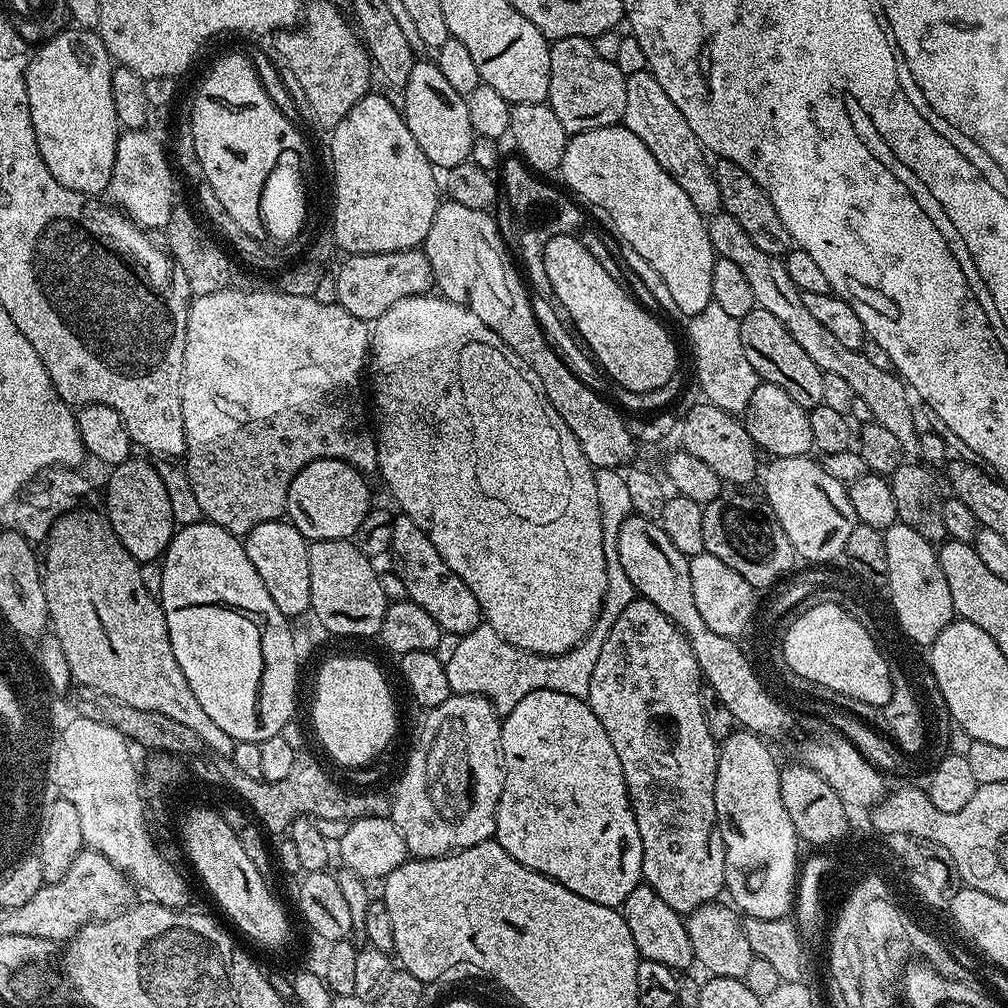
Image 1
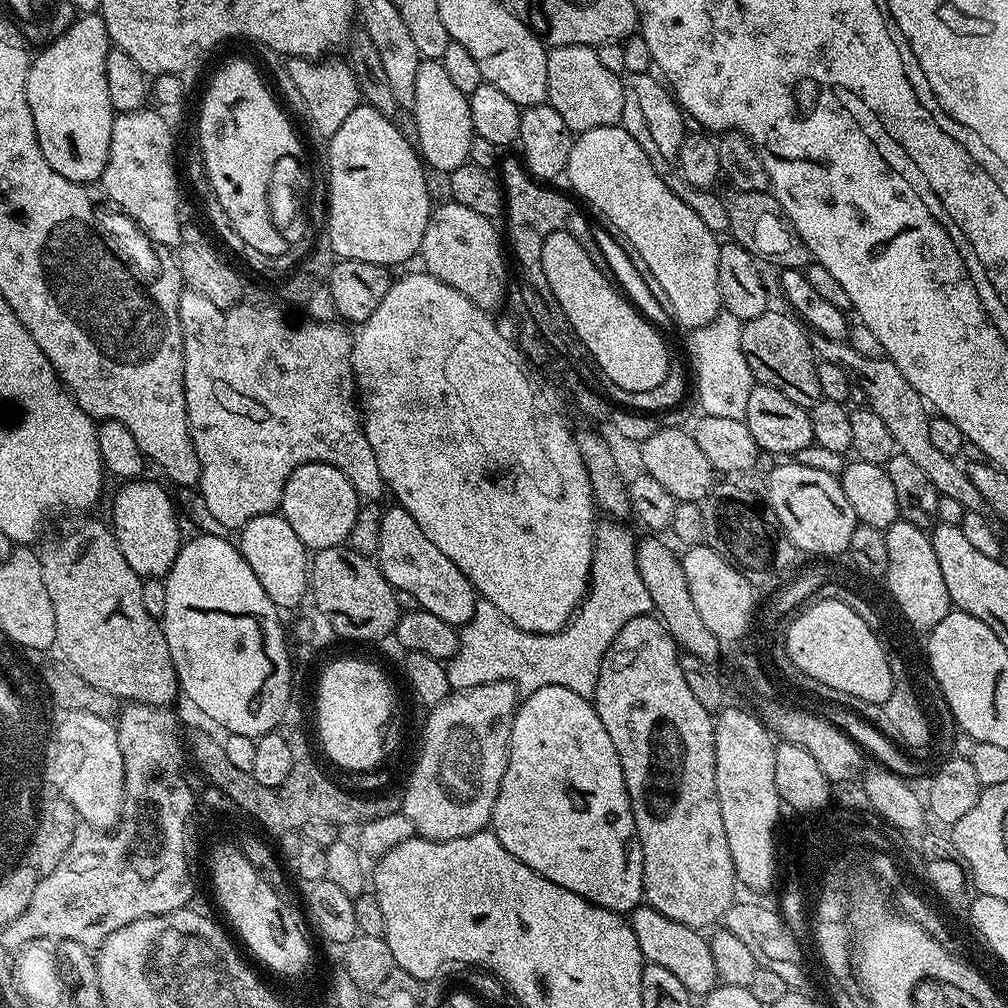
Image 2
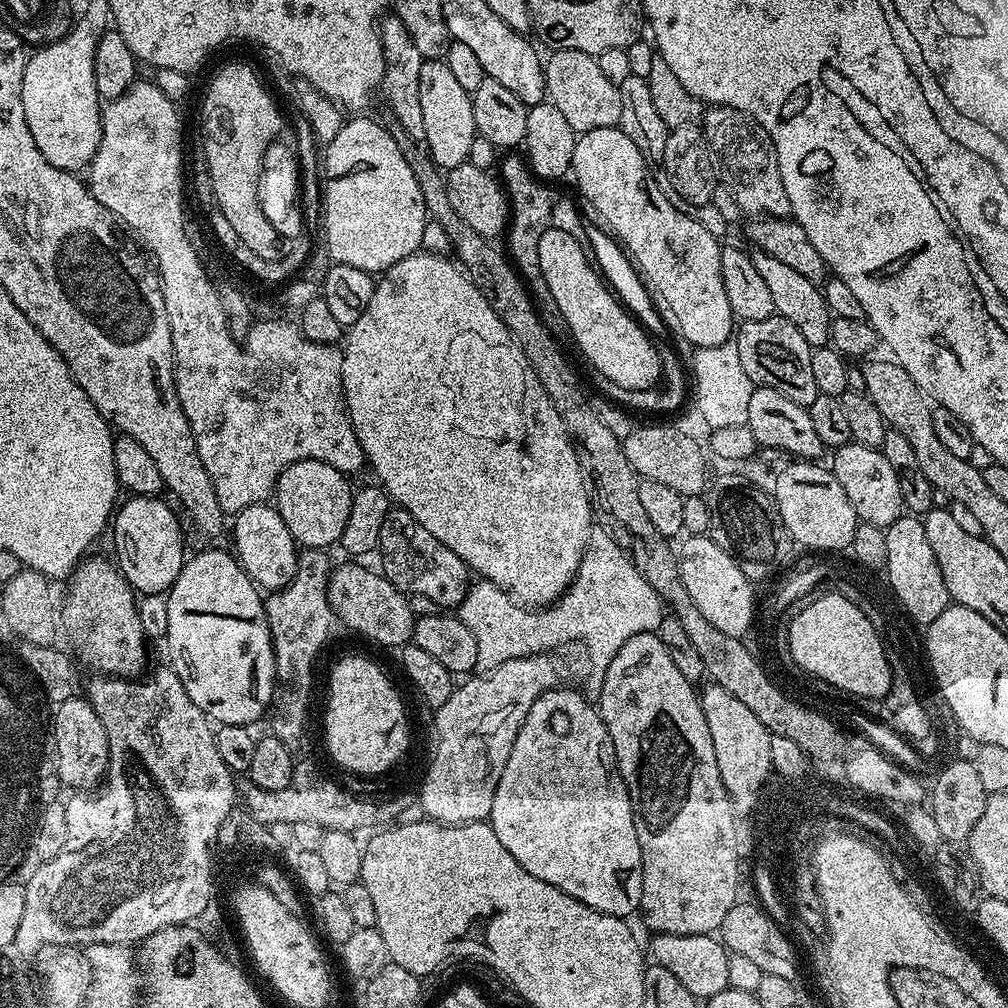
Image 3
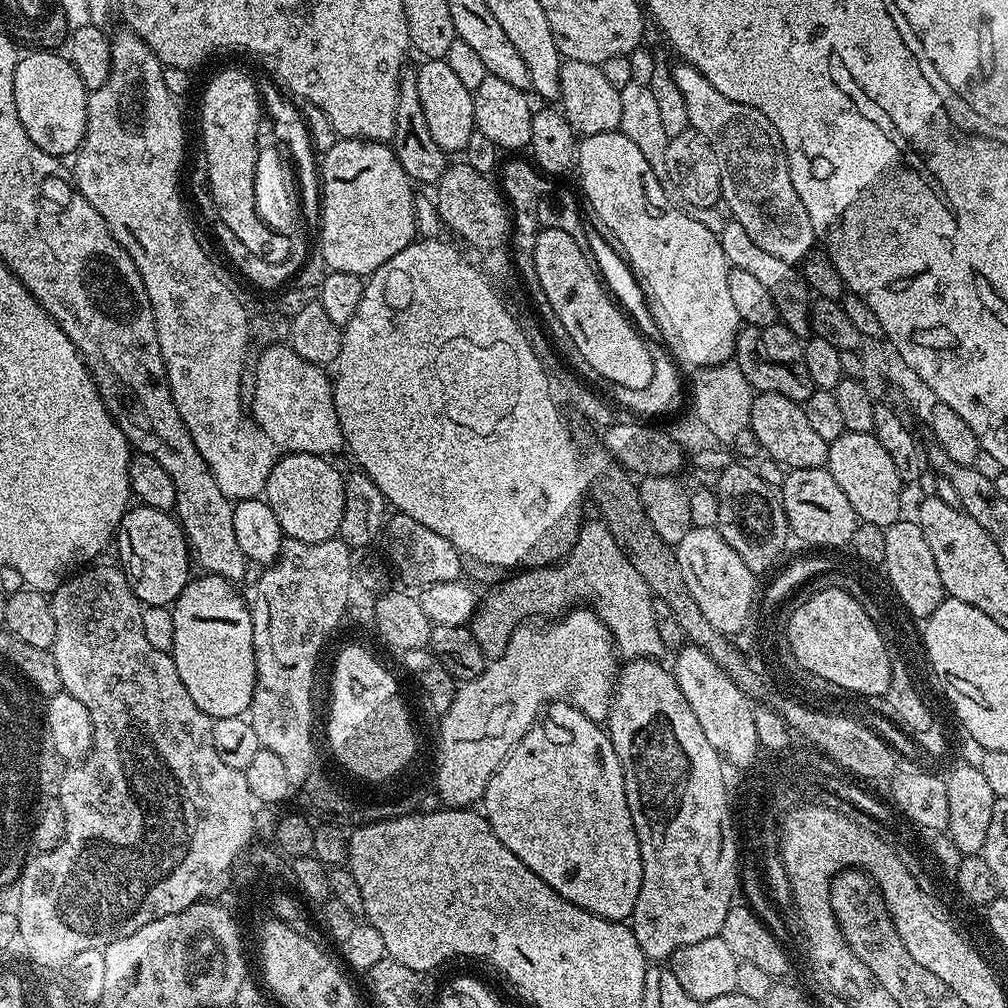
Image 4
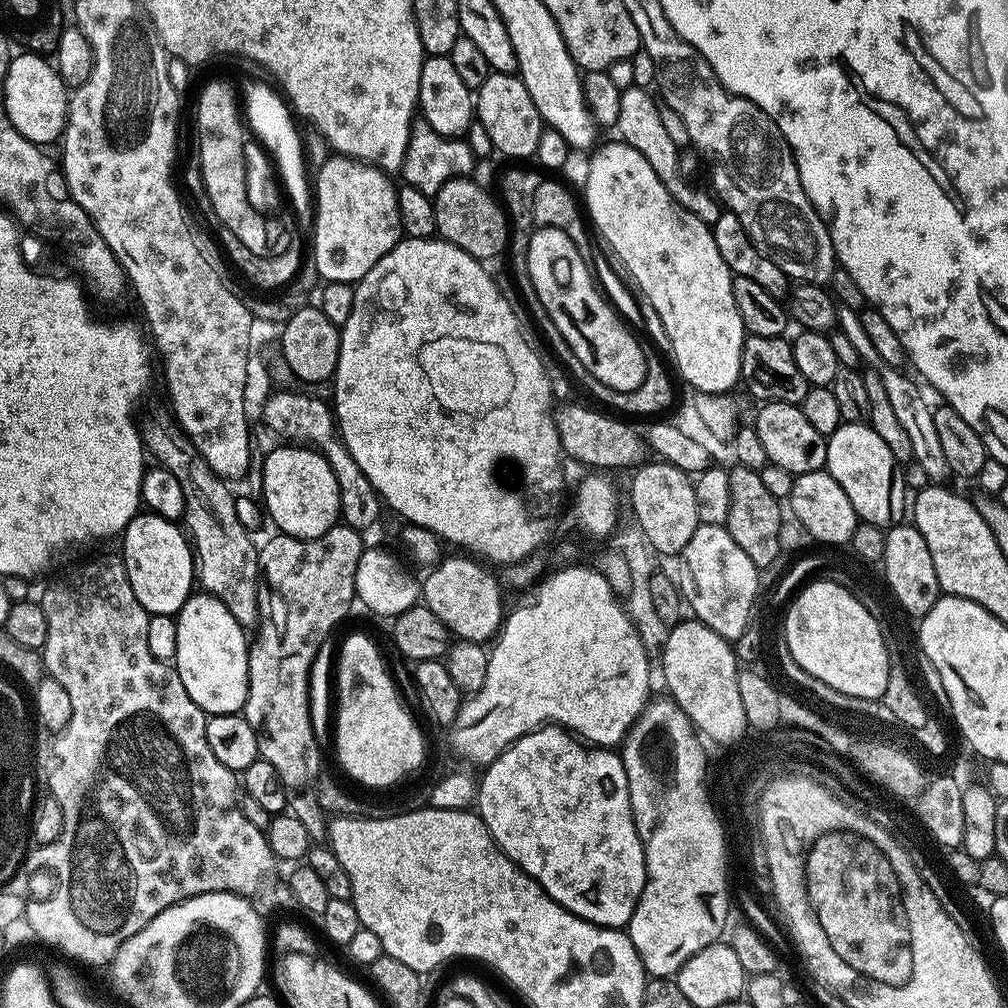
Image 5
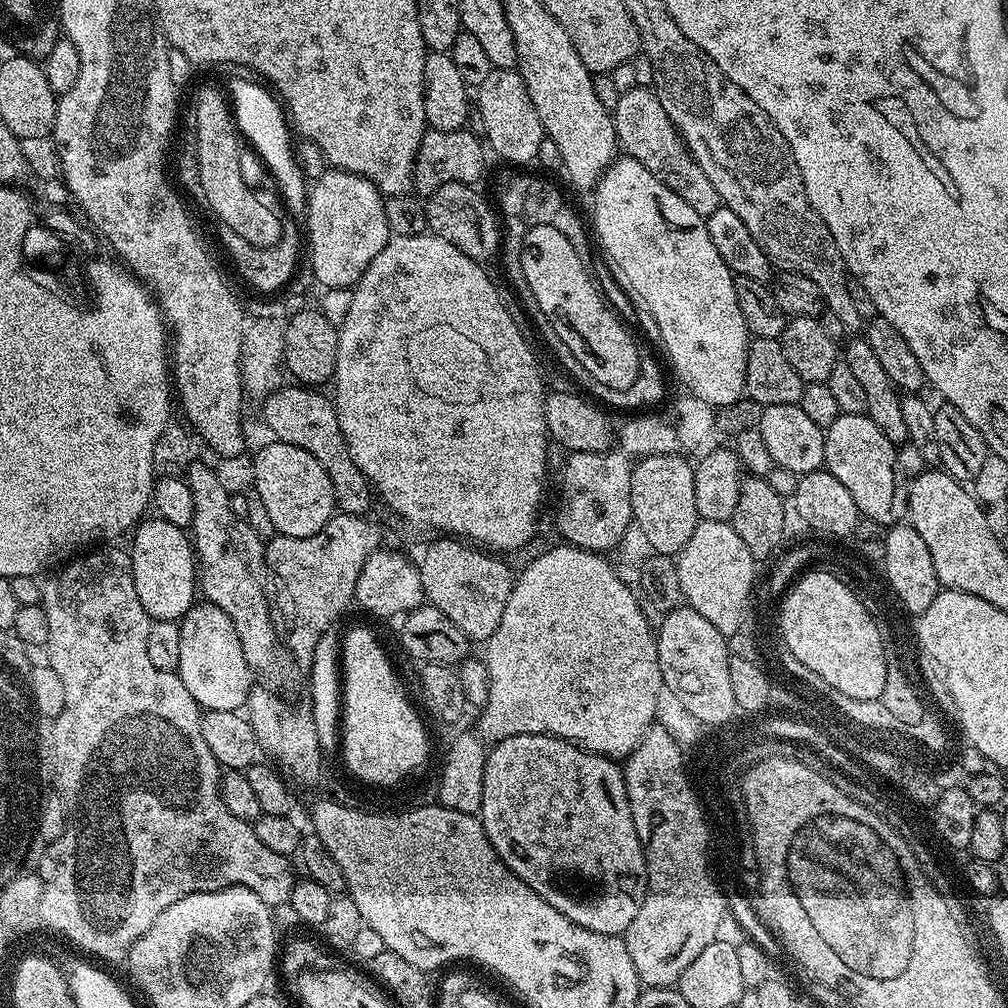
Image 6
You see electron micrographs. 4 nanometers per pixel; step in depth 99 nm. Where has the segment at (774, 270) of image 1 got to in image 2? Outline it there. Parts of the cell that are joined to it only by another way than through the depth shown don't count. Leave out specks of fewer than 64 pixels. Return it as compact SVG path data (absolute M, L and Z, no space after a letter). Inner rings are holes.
M813 335L811 341L813 352L823 363L837 364L853 377L860 376L858 387L864 391L867 407L872 408L874 414L882 418L882 422L886 422L890 430L890 438L894 438L899 455L910 458L910 462L916 463L921 468L922 474L926 474L926 478L934 482L941 496L954 498L970 512L979 512L984 508L984 499L978 494L974 484L970 482L967 471L963 467L959 468L953 457L940 453L931 444L930 426L928 425L930 412L926 407L926 401L918 394L918 390L914 390L914 386L910 386L910 382L906 382L898 366L894 366L887 358L862 358L858 350L854 350L842 340L831 340L825 336Z

